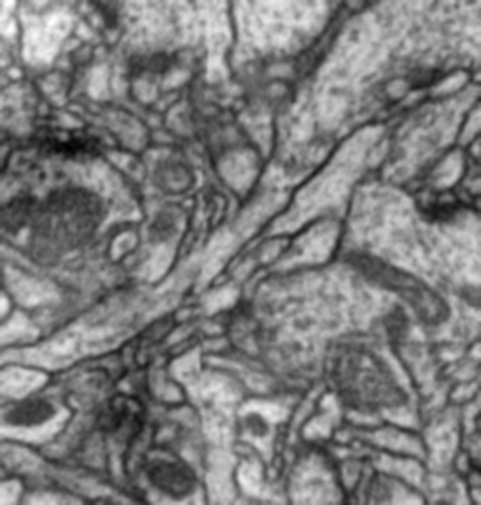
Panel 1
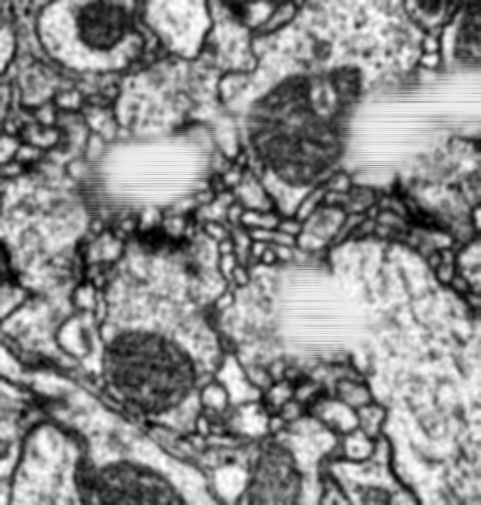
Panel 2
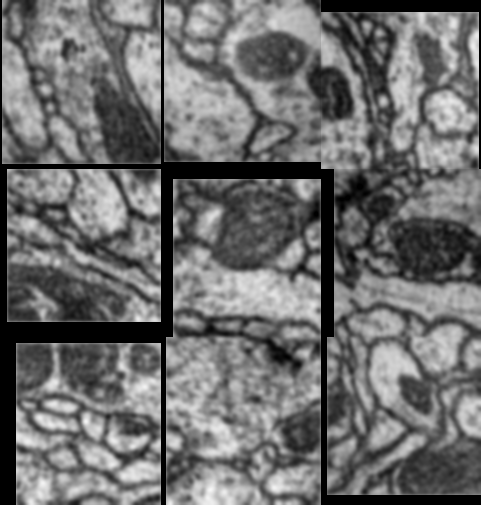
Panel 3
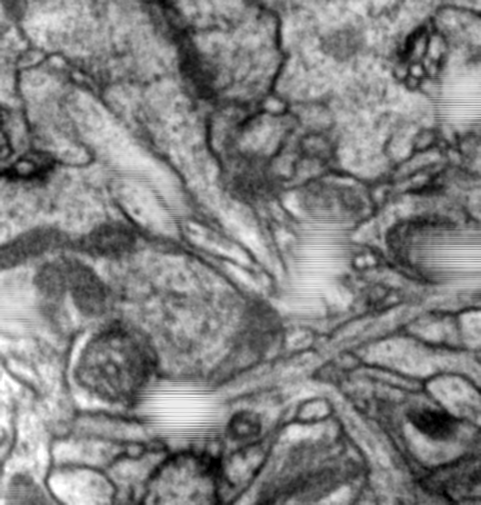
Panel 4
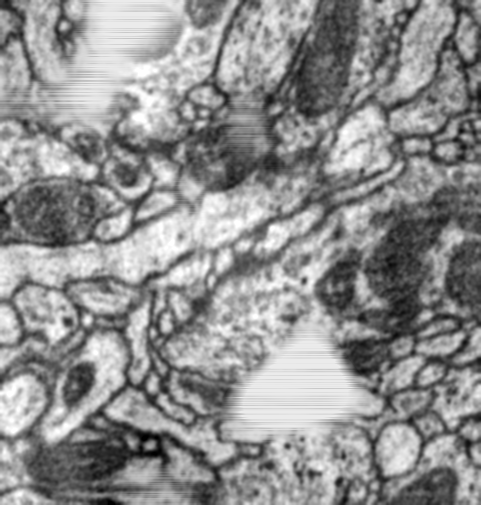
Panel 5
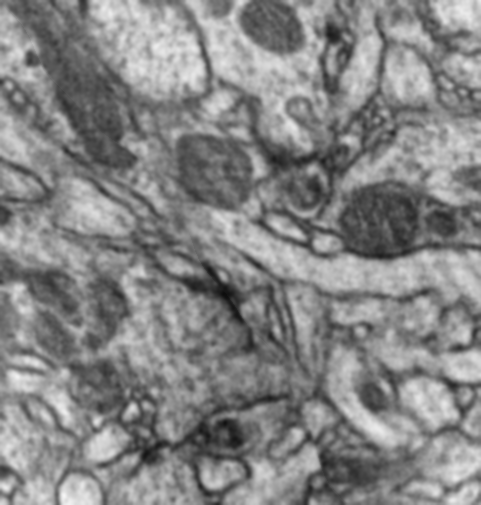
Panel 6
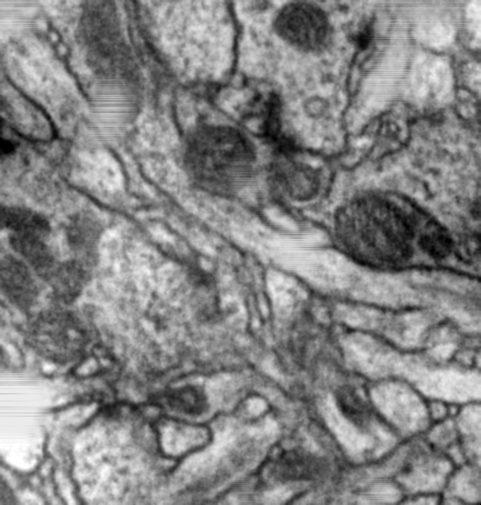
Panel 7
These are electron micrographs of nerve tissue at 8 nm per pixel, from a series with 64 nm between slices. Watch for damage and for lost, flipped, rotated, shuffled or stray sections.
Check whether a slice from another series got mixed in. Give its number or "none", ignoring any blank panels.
2

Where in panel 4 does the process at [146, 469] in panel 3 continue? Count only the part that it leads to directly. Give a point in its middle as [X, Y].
[80, 449]

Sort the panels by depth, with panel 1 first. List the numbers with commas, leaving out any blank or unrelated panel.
1, 4, 7, 6, 5, 3

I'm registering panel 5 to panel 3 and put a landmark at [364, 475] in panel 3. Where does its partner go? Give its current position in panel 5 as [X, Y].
[163, 439]

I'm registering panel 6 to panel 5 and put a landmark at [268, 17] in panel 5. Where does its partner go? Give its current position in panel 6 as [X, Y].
[145, 33]

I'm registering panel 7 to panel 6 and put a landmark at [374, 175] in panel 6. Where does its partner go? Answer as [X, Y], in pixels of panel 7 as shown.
[378, 183]

